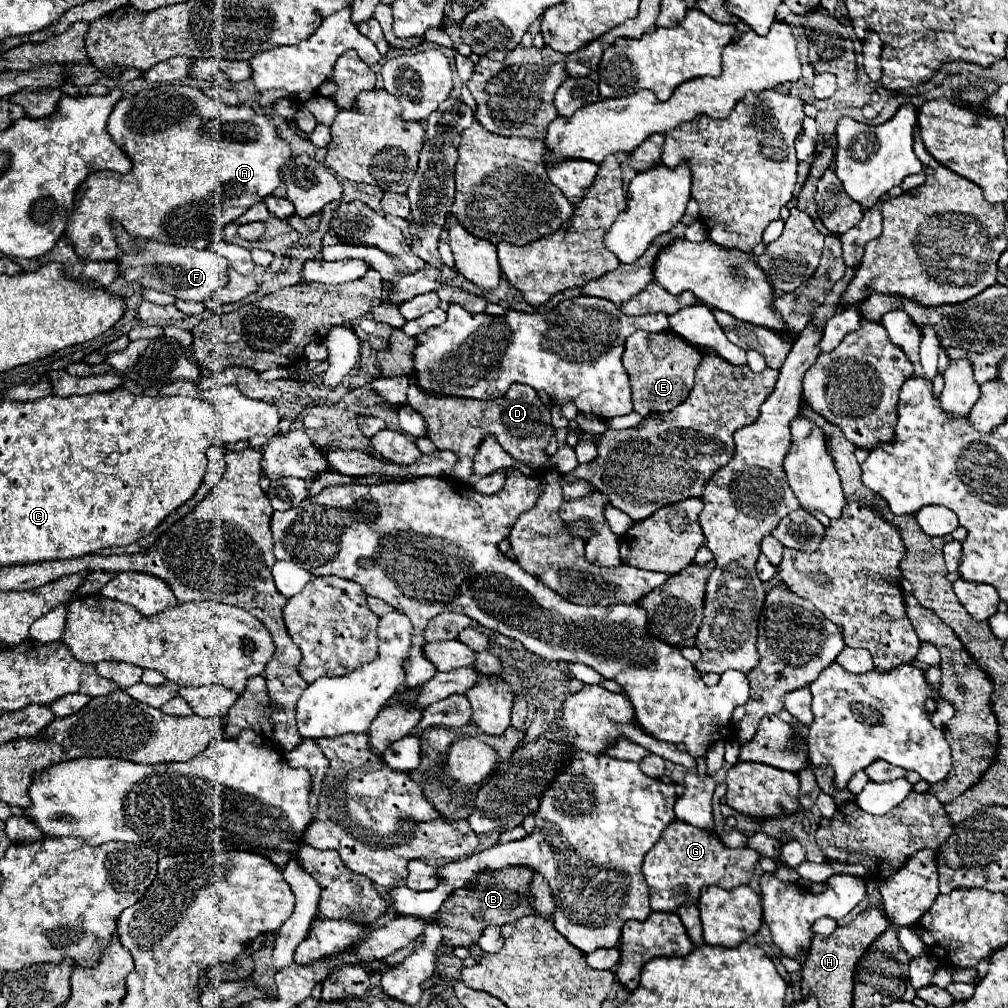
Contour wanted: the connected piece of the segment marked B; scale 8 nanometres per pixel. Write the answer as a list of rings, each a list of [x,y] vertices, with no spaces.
[[[505,867],[505,869],[485,869],[479,871],[471,883],[471,887],[459,889],[459,895],[449,895],[441,905],[437,917],[439,927],[443,929],[443,951],[453,953],[457,947],[473,947],[481,937],[481,931],[487,925],[505,925],[515,921],[517,917],[533,915],[529,909],[529,881],[531,869],[527,867]]]

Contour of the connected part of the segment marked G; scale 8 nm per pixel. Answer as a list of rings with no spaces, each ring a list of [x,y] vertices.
[[[673,821],[643,861],[643,877],[651,891],[651,909],[659,913],[675,913],[681,905],[695,905],[699,901],[701,887],[705,885],[729,889],[747,885],[759,859],[761,855],[749,847],[725,847],[709,829],[699,829],[685,821]]]

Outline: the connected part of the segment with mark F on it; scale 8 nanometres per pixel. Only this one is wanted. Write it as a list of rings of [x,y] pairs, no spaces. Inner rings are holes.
[[[113,221],[111,225],[113,225],[115,241],[123,249],[123,255],[117,259],[117,265],[119,265],[119,277],[123,277],[125,281],[137,283],[143,289],[157,289],[187,301],[203,301],[211,297],[213,291],[217,291],[227,283],[229,263],[213,249],[199,251],[195,247],[133,239],[117,221]]]

